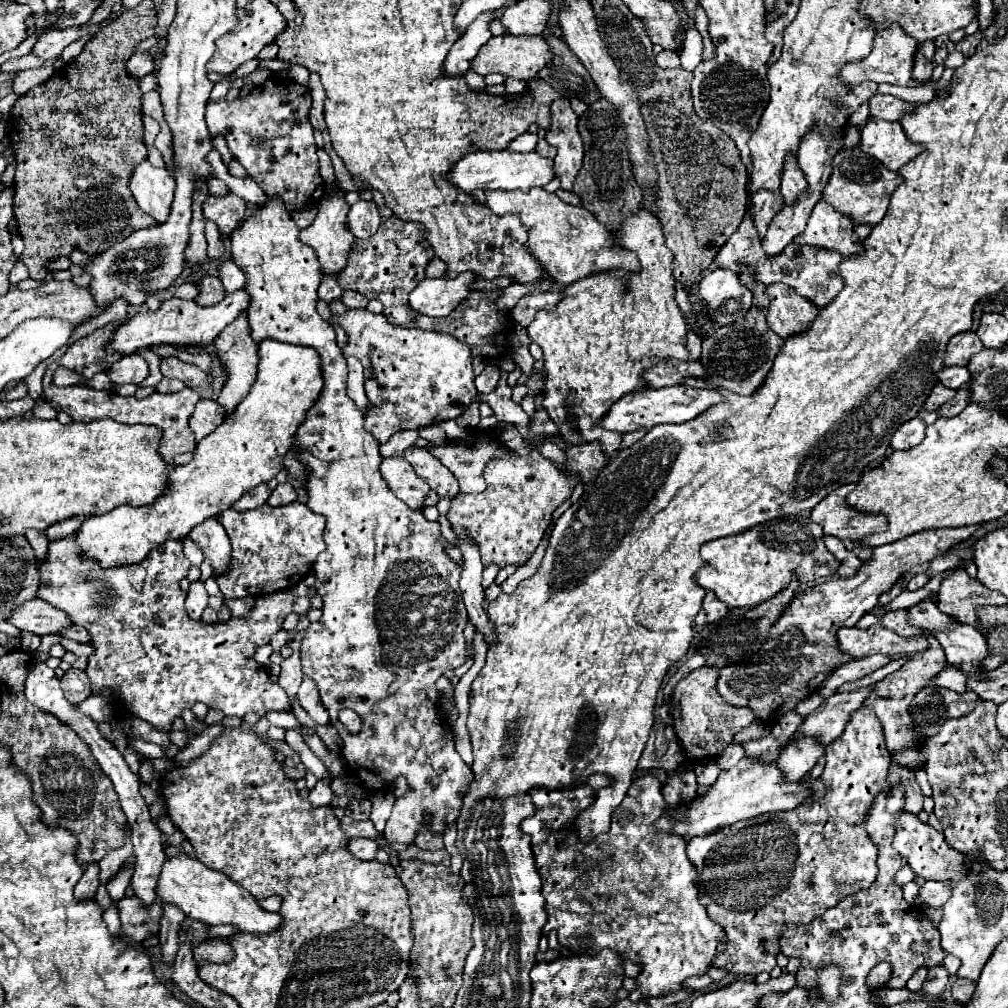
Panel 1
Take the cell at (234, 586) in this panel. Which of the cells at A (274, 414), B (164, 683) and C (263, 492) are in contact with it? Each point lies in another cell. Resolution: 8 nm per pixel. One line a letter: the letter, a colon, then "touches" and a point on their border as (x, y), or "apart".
A: touches (223, 510)
B: touches (273, 592)
C: touches (248, 509)

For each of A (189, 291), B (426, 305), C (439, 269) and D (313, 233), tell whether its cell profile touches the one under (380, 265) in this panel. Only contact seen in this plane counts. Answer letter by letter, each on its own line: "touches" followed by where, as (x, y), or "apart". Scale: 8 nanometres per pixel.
A: apart
B: touches (409, 294)
C: touches (427, 265)
D: touches (347, 258)

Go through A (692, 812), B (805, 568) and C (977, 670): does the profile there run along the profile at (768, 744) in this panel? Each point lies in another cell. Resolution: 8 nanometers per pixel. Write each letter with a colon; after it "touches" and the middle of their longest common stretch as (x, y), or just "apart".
A: touches (761, 759)
B: apart
C: apart

